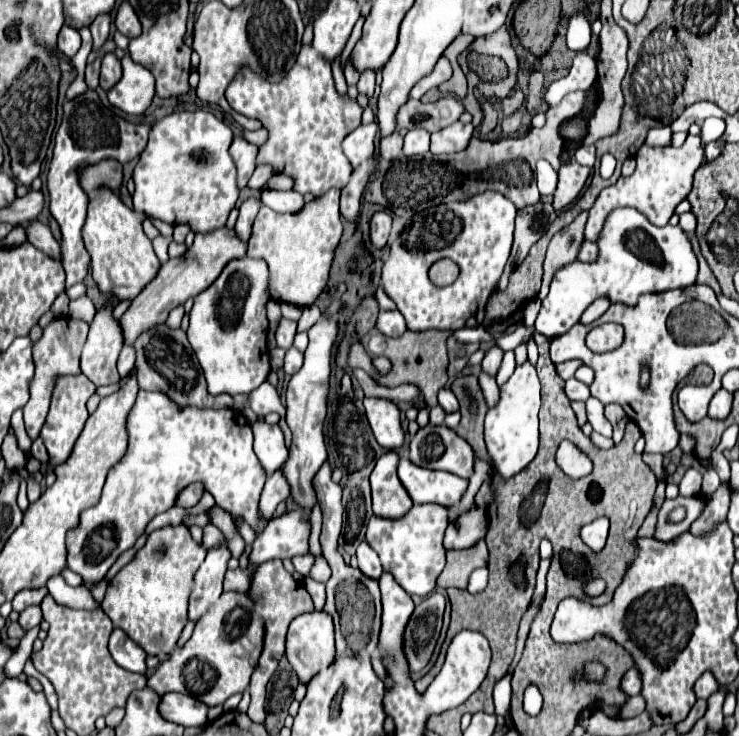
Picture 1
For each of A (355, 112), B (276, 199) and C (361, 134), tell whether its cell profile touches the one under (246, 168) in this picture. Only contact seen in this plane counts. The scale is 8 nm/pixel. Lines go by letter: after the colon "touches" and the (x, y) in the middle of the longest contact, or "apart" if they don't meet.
A: touches (256, 155)
B: apart
C: apart

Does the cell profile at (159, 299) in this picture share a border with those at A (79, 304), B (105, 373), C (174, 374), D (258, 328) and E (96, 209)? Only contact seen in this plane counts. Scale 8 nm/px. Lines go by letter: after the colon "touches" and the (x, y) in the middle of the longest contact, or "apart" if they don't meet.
A: apart
B: touches (121, 332)
C: touches (146, 329)
D: touches (218, 276)
E: touches (148, 282)

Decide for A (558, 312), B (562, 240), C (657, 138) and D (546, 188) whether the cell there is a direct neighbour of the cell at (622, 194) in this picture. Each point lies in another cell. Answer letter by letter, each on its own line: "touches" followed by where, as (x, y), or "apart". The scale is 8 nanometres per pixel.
A: touches (632, 207)
B: touches (584, 225)
C: touches (656, 145)
D: apart

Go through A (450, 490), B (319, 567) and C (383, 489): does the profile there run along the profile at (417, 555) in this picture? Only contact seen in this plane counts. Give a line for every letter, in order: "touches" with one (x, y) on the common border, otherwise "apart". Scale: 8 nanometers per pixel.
A: touches (431, 503)
B: apart
C: touches (393, 518)

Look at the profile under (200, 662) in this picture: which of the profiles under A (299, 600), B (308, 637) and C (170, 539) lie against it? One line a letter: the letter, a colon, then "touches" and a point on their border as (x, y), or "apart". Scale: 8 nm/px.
A: touches (263, 636)
B: apart
C: touches (170, 654)

